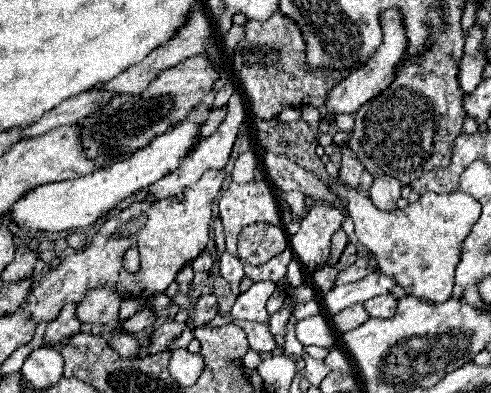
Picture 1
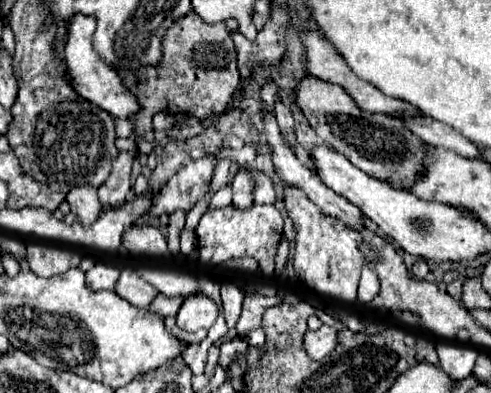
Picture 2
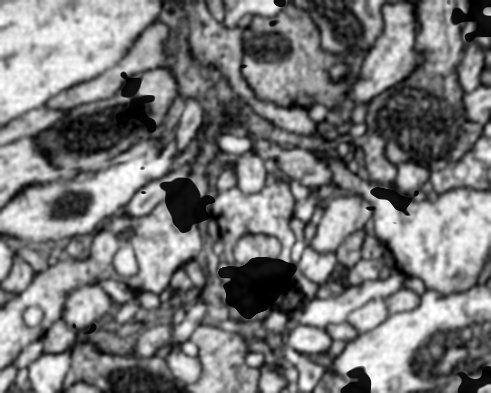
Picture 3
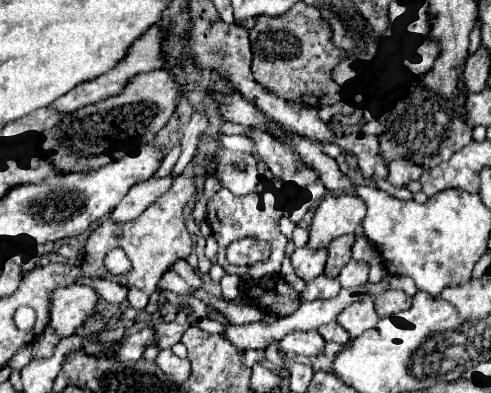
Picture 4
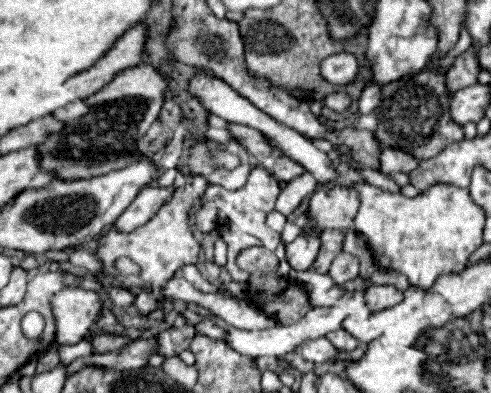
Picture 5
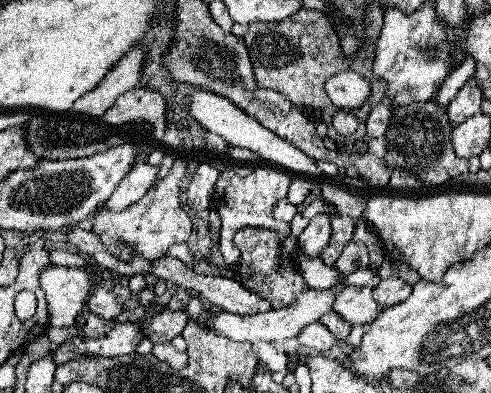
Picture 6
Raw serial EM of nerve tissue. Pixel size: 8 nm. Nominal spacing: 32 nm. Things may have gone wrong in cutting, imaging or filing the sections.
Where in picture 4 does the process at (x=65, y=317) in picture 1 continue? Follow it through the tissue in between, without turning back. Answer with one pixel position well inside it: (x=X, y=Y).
(x=44, y=350)

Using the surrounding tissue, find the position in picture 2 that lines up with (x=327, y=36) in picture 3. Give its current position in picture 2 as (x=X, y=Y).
(x=152, y=44)

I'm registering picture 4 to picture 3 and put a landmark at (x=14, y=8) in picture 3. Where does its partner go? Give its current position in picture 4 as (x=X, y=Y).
(x=23, y=7)

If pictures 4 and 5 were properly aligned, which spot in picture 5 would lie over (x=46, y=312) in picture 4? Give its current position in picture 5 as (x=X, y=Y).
(x=54, y=318)

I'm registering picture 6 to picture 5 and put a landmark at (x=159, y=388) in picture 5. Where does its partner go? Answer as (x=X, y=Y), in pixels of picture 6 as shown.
(x=152, y=373)

